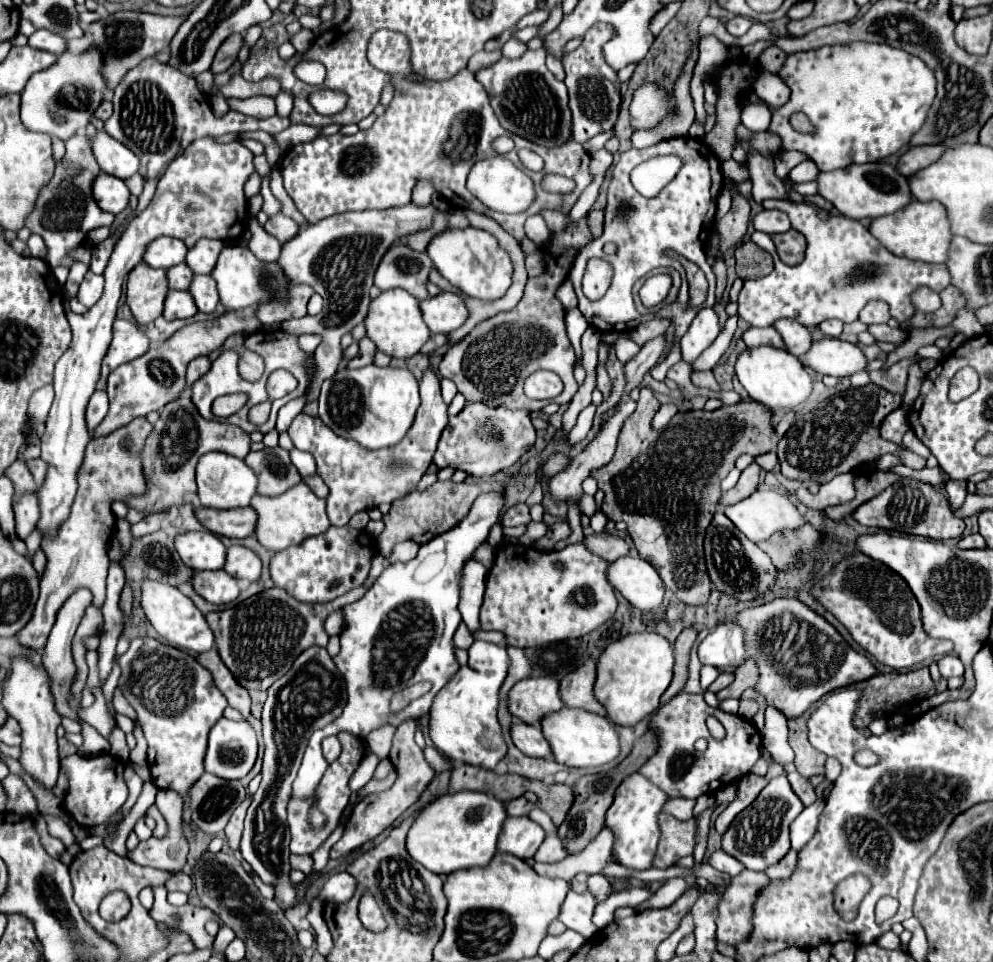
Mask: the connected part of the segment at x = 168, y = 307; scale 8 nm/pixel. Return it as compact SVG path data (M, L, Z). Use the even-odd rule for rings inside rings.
M169 290L167 300L165 300L165 310L163 316L167 320L175 320L175 318L191 318L197 314L197 306L193 304L193 298L189 296L189 292L181 292L181 290Z

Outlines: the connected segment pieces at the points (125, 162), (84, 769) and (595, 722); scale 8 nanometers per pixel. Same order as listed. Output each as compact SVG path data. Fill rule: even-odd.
M99 132L93 138L93 154L105 174L127 180L139 172L139 158L127 146L113 140L105 132Z
M99 754L99 756L67 756L61 760L61 766L69 774L69 792L63 800L63 808L67 814L73 816L73 820L83 828L95 828L99 824L107 824L123 806L127 800L127 784L123 780L125 764L117 760L111 754Z
M563 708L561 712L549 714L541 720L541 728L545 738L551 744L553 756L559 764L569 768L595 768L613 762L619 752L619 734L615 724L611 724L607 718L601 718L599 714L581 710L581 708Z

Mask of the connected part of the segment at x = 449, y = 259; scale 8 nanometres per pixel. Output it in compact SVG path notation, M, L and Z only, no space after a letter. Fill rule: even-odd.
M473 226L467 228L449 228L433 236L433 240L427 246L427 256L433 260L439 274L451 282L457 290L471 298L479 300L497 300L503 296L513 278L513 262L511 256L499 246L497 238L487 232Z

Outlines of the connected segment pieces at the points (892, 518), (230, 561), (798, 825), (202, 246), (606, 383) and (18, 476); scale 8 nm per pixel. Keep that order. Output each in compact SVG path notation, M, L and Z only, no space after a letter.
M903 478L897 484L891 484L885 492L881 492L873 500L861 504L853 512L853 518L863 526L893 530L893 532L901 532L901 534L919 534L919 536L935 538L935 540L957 538L965 530L965 522L951 514L945 498L939 492L935 492L931 488L931 484L915 482L911 478Z
M231 546L227 550L227 562L223 566L231 576L239 580L255 582L261 576L261 560L259 556L245 546Z
M823 800L813 802L793 820L793 824L791 824L791 850L801 852L801 848L815 836L823 804L825 804Z
M203 238L199 240L189 252L185 262L189 264L189 268L195 274L211 274L215 264L217 264L217 256L221 254L221 248L225 248L223 240L209 240Z
M603 344L599 350L599 364L597 364L597 390L605 394L605 398L609 398L611 390L613 390L613 382L609 378L609 374L605 372L605 358L607 358L607 346Z
M17 460L11 468L7 468L5 472L13 484L15 484L15 498L21 494L21 492L27 492L27 490L37 490L35 482L33 482L33 476L25 464L25 460Z

